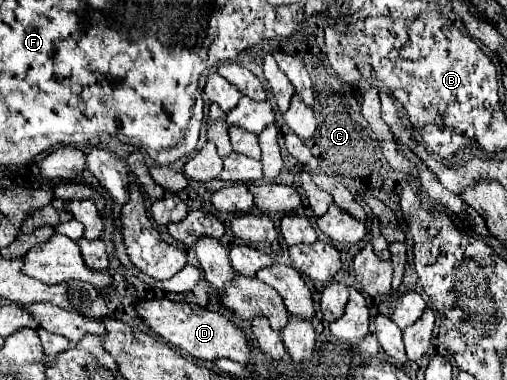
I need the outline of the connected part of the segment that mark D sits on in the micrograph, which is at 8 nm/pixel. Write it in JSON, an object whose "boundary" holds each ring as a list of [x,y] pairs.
{"boundary":[[[169,298],[139,300],[135,304],[135,310],[137,310],[135,316],[143,320],[157,336],[161,336],[171,346],[191,354],[193,358],[199,358],[203,362],[205,360],[213,362],[223,356],[239,364],[251,362],[251,348],[249,348],[249,342],[245,340],[245,334],[219,312],[211,312],[207,308],[189,304],[189,302],[171,302]]]}

